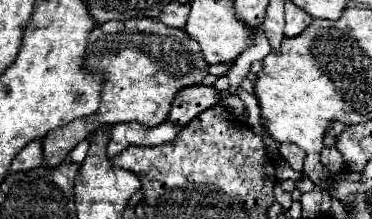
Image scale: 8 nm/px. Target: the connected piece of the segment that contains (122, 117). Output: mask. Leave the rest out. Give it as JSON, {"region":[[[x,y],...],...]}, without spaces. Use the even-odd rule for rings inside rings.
{"region":[[[157,18],[113,20],[95,26],[87,38],[83,66],[87,72],[103,78],[99,108],[95,114],[77,118],[43,138],[45,168],[57,168],[81,140],[103,126],[121,122],[137,122],[147,128],[159,126],[165,122],[175,94],[185,86],[199,84],[207,76],[207,62],[197,42],[191,42],[185,30],[169,28]]]}

